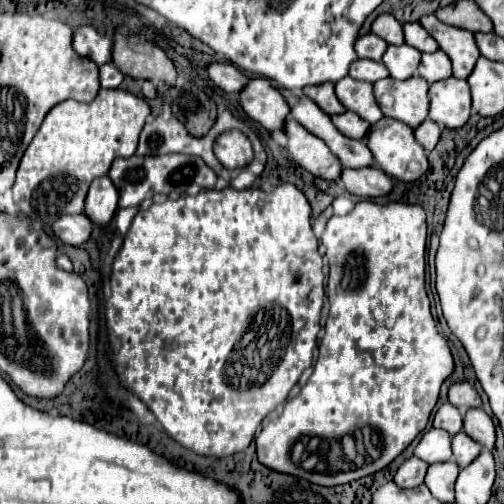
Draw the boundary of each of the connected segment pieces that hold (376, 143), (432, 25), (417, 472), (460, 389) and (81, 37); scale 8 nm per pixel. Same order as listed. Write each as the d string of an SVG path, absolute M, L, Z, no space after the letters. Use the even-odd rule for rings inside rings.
M383 117L379 123L371 125L369 129L369 137L363 139L369 149L373 151L373 157L377 161L377 165L389 175L389 177L395 177L399 181L415 181L419 179L427 167L429 167L429 161L427 161L427 155L425 155L425 149L415 141L415 135L413 135L413 129L409 125L405 125L403 121L397 121L397 119L387 119Z
M427 15L419 23L439 43L439 49L449 55L453 63L453 77L467 79L473 73L477 59L481 57L479 47L475 43L475 35L459 27L449 27L441 23L435 15Z
M411 457L395 473L395 483L399 487L407 487L407 489L419 487L427 475L427 469L429 469L429 465L425 461L421 461L419 457Z
M461 381L449 387L449 403L465 411L471 407L481 407L481 397L469 381Z
M81 25L73 31L73 49L79 55L89 57L97 65L103 65L103 63L111 61L113 41L107 37L101 37L93 27Z

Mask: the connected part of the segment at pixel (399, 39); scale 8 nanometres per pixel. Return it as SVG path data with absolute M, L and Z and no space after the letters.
M389 13L379 15L373 21L371 31L375 35L379 35L381 39L385 39L389 45L403 45L405 43L403 41L403 27L401 27L401 23L393 15L389 15Z

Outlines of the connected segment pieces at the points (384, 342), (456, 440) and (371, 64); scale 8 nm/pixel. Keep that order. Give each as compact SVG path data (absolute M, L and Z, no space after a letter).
M361 201L353 207L351 213L343 215L343 217L331 217L327 221L325 233L321 237L323 245L327 247L327 257L329 257L329 265L331 265L331 273L329 273L329 317L325 323L325 335L321 339L319 345L319 355L317 361L313 365L313 373L307 379L305 387L299 391L299 395L295 395L291 401L285 403L283 413L273 419L255 439L257 443L257 457L263 465L267 465L273 471L279 473L289 473L301 479L307 479L309 483L315 485L323 485L323 487L335 487L335 485L343 485L343 483L351 483L355 479L361 479L365 475L373 475L377 471L381 471L383 467L387 467L401 451L407 449L407 445L427 427L429 415L439 399L439 387L441 383L453 373L453 355L449 351L447 341L439 335L435 321L431 317L431 307L429 307L429 297L425 291L425 254L427 242L427 222L426 213L419 205L403 205L403 203L389 203L389 205L377 205L371 201Z
M459 431L453 437L453 459L457 461L457 465L461 469L467 467L481 451L483 451L483 447L477 441L473 441L465 431Z
M357 59L353 61L349 75L357 81L367 81L367 83L375 83L379 79L389 77L389 71L385 69L383 63L379 61L371 61L371 59Z

